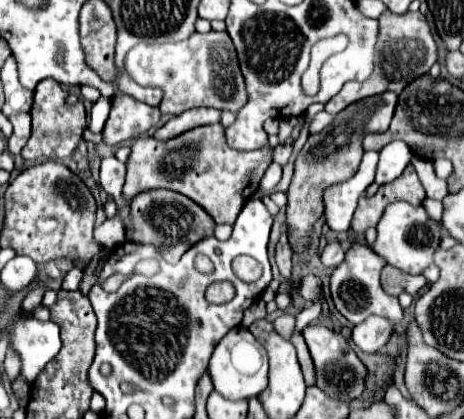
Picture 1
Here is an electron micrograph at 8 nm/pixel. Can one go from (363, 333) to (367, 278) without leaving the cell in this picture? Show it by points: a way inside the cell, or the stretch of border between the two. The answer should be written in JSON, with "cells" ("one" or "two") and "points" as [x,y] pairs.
{"cells":"two","points":[[352,326],[361,324],[371,316],[388,319],[391,323],[396,324]]}

